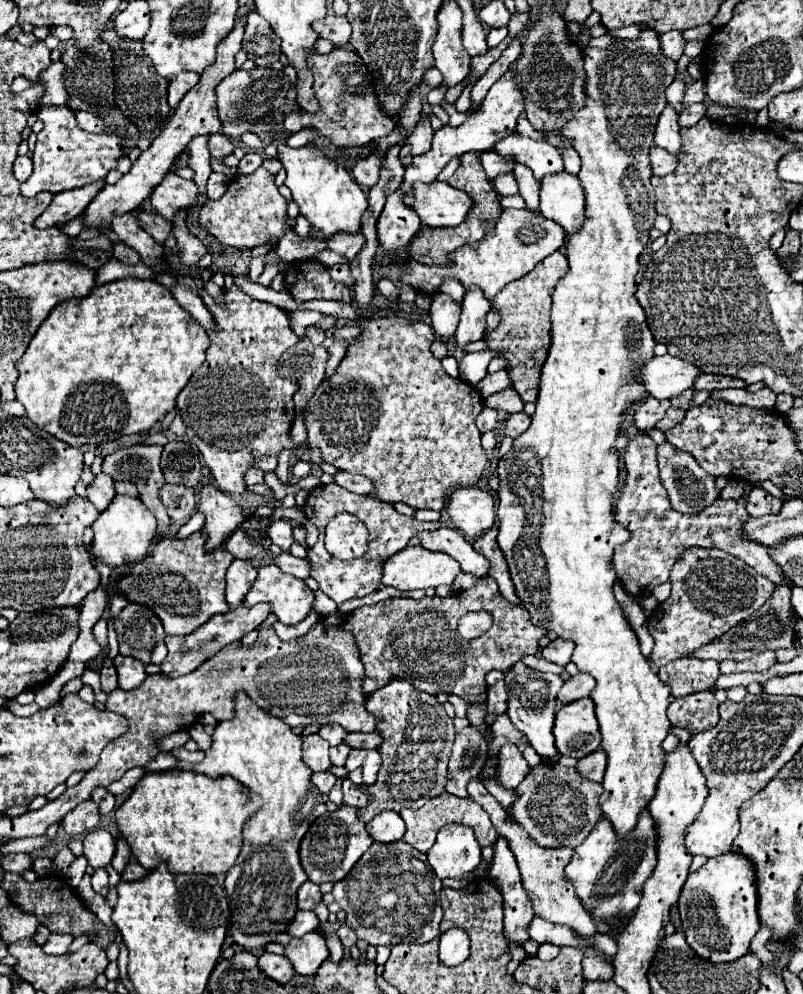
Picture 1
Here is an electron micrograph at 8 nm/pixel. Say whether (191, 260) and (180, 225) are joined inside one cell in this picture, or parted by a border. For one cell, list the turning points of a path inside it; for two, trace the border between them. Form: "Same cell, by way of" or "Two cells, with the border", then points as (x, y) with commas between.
Same cell, by way of (189, 243)

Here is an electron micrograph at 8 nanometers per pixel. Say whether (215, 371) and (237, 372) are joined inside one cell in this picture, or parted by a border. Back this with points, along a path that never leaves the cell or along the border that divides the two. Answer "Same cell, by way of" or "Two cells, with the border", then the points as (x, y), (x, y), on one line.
Same cell, by way of (226, 371)

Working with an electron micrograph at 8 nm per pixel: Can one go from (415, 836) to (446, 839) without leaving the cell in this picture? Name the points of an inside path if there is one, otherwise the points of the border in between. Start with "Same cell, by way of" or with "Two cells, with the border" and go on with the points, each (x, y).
Two cells, with the border (426, 853), (435, 844), (439, 830), (445, 824), (450, 823), (462, 824), (472, 828), (475, 838), (477, 838), (477, 842), (479, 842), (482, 849)

